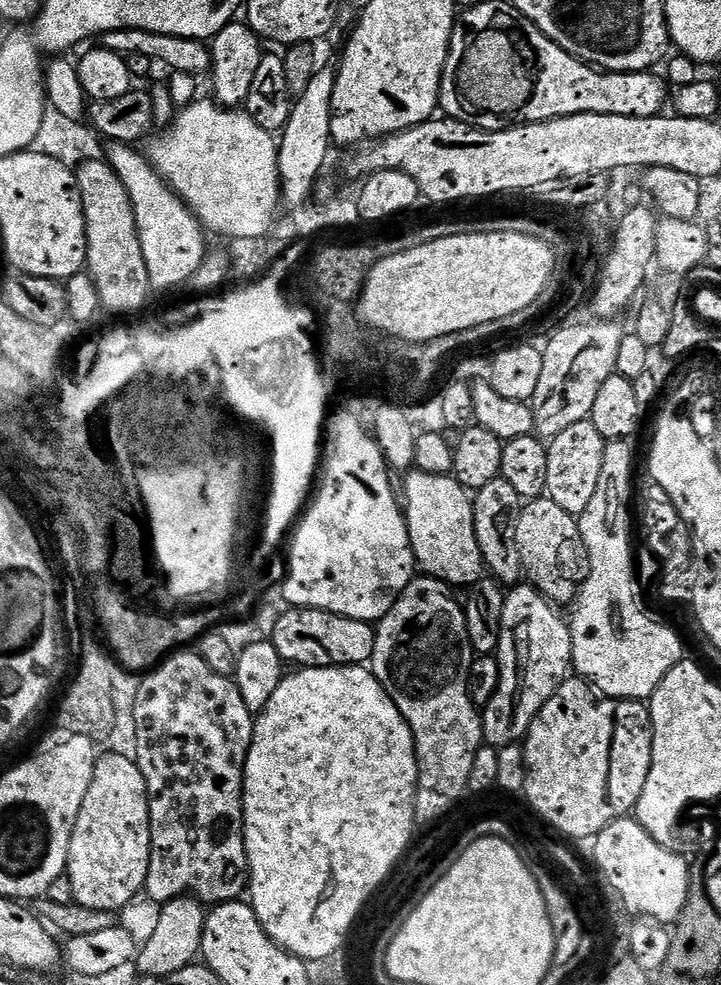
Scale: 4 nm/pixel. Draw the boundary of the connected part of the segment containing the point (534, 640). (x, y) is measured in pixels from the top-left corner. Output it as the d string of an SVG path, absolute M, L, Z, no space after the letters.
M521 582L511 589L504 597L502 606L502 634L494 653L500 677L498 688L494 690L494 698L482 710L484 725L484 744L497 750L505 748L507 744L523 741L528 734L532 720L550 702L550 698L562 686L564 680L569 679L573 671L572 666L572 630L567 619L559 616L557 605L547 600L537 588L527 582Z

